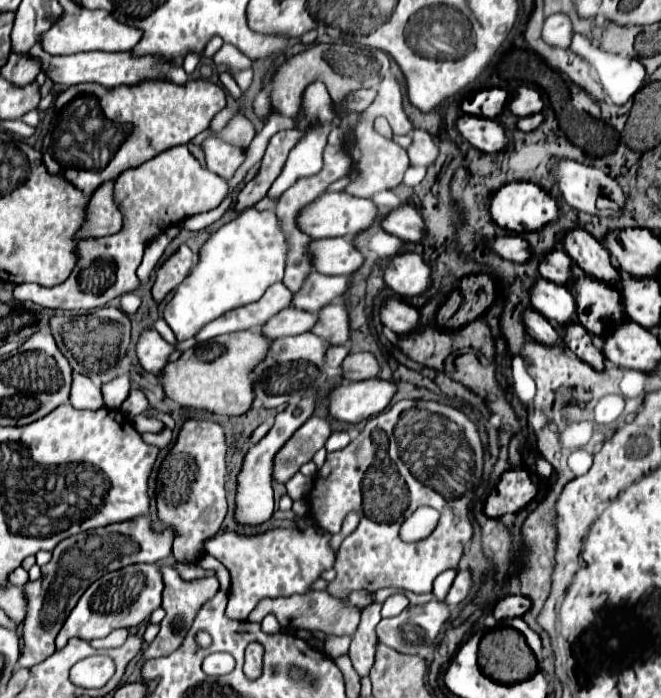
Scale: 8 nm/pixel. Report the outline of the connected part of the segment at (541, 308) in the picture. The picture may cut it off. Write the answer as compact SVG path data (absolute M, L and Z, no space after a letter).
M536 278L530 288L530 304L552 324L576 322L574 296L564 284L554 284L546 278Z

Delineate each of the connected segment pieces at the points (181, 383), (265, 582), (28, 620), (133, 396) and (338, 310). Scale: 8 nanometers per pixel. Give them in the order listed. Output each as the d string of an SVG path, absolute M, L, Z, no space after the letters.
M244 330L218 336L206 344L196 344L182 352L176 362L168 362L160 372L160 382L164 388L164 396L176 402L182 408L202 408L222 416L240 416L244 414L252 400L252 376L254 364L266 356L268 340L260 336L260 332Z
M310 526L302 532L292 528L280 528L250 538L226 532L206 540L204 552L220 560L232 576L226 616L230 616L232 620L246 620L262 598L310 592L310 584L320 578L320 572L332 568L336 552L330 548L328 540L330 534L318 526Z
M148 516L140 520L128 520L122 524L112 524L106 528L82 532L78 536L70 536L62 540L54 550L48 564L42 566L40 580L28 580L24 584L26 598L26 616L22 620L22 654L18 666L36 666L48 656L54 654L54 638L60 632L68 612L72 612L74 604L82 596L82 592L106 572L124 568L128 564L138 562L158 562L172 554L174 532L164 528L156 532L152 528L152 520Z
M136 388L130 390L130 396L128 396L128 398L124 400L124 404L120 406L120 410L122 410L128 418L134 418L136 414L146 412L148 408L150 408L150 404L148 404L146 396L144 396L140 390L136 390Z
M328 304L318 312L316 324L310 328L328 344L350 344L348 312L344 304Z

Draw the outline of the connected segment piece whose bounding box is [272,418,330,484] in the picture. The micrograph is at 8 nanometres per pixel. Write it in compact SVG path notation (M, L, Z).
M324 418L306 420L292 438L276 452L272 478L280 484L286 484L294 474L300 472L300 466L310 462L312 456L324 446L330 436L330 424Z

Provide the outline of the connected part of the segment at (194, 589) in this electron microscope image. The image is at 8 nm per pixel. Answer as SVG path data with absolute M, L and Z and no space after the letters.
M160 568L162 576L164 576L164 598L162 598L162 608L166 612L166 616L160 622L160 632L158 636L142 650L140 660L150 660L150 658L160 658L166 654L172 654L182 642L186 632L190 630L198 610L202 608L202 604L206 604L216 592L218 592L218 580L212 578L202 578L202 580L194 580L194 582L184 582L178 572L174 568Z

